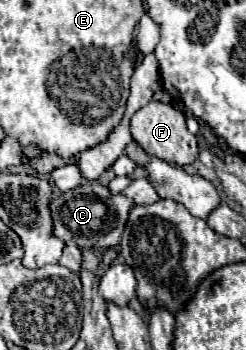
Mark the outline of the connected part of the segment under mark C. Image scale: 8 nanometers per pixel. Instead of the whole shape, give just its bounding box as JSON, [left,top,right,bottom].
[50,184,132,248]

